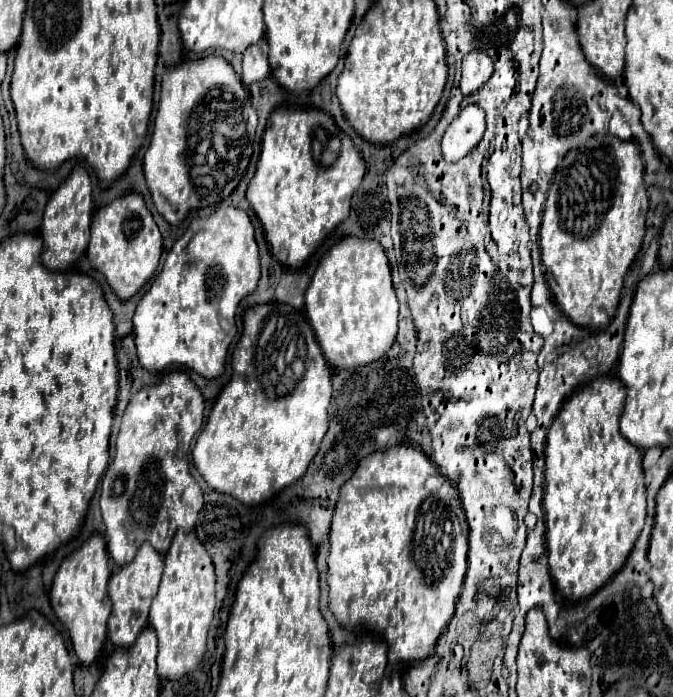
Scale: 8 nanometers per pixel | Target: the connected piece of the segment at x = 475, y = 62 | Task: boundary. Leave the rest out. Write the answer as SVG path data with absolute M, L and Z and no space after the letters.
M473 51L463 57L463 73L461 73L461 91L465 97L473 95L481 89L493 75L493 59L487 53Z

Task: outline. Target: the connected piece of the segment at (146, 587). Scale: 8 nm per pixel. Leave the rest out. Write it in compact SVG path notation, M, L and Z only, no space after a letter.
M143 543L137 549L137 555L133 557L133 561L123 565L121 569L117 569L111 575L109 597L111 597L113 607L111 607L111 615L107 621L107 633L109 633L109 639L117 647L131 647L133 641L137 639L137 635L147 627L149 605L157 593L161 575L163 575L163 557L161 557L161 553L157 553L151 547L151 543Z

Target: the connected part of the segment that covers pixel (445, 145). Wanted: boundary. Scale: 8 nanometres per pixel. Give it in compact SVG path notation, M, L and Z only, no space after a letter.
M467 105L443 135L441 149L445 161L463 159L479 145L483 133L485 133L485 111L477 105Z

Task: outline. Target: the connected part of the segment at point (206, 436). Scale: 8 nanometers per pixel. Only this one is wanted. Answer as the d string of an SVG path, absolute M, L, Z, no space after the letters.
M277 301L245 309L243 335L233 349L231 367L233 377L219 393L207 425L193 447L193 463L211 489L227 493L245 505L255 505L271 499L307 471L307 463L317 453L327 431L331 369L303 311Z

